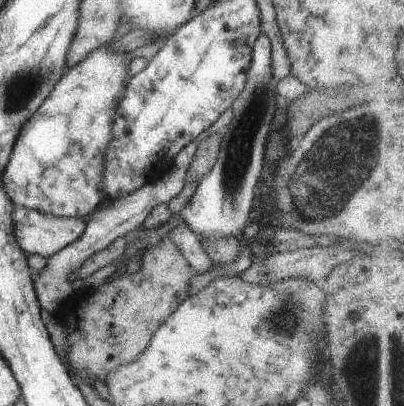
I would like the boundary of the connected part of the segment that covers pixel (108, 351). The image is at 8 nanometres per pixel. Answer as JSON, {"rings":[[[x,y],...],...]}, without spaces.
{"rings":[[[163,237],[159,244],[149,245],[136,257],[141,268],[135,273],[122,274],[109,283],[95,288],[79,288],[60,311],[67,332],[69,374],[78,375],[92,386],[91,380],[107,380],[111,370],[133,362],[145,350],[153,333],[189,298],[189,280],[197,274],[171,238]]]}

